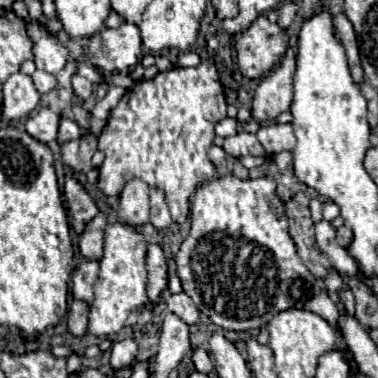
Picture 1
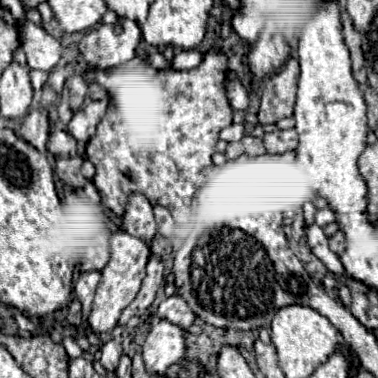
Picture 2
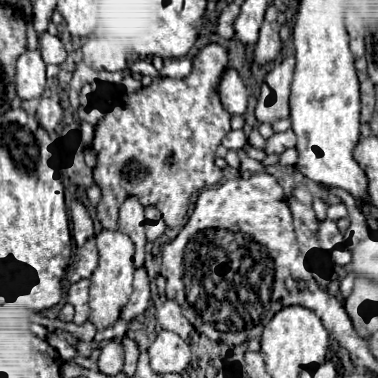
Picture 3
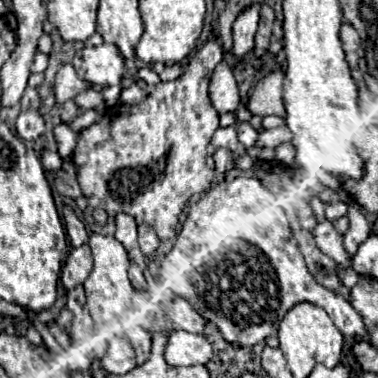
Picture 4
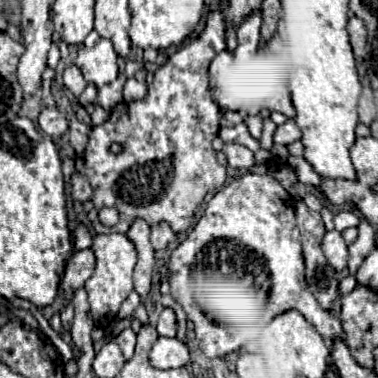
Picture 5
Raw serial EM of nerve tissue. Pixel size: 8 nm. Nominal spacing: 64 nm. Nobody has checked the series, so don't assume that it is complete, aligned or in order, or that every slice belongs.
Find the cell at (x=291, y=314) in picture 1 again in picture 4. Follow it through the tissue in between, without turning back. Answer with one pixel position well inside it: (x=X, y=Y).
(x=308, y=336)

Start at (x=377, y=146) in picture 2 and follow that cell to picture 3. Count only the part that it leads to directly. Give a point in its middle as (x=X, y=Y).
(x=372, y=155)

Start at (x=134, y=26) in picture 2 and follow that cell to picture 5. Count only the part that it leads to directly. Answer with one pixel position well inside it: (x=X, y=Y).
(x=98, y=65)

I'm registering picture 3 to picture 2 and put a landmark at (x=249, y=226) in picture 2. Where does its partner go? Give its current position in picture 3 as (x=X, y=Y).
(x=251, y=224)

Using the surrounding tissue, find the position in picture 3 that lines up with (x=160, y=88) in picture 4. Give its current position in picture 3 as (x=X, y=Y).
(x=159, y=82)

